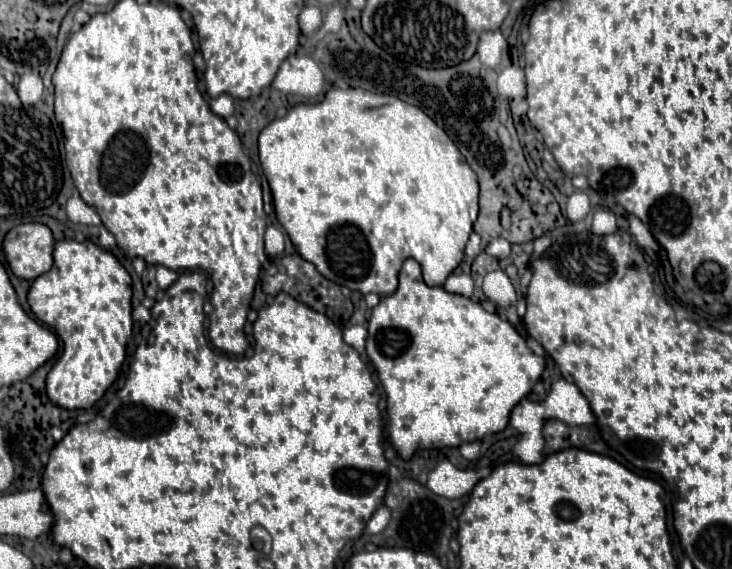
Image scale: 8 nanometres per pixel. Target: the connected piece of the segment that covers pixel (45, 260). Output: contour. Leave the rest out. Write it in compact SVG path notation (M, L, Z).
M19 224L3 238L3 254L17 278L33 280L53 266L53 236L45 224Z

